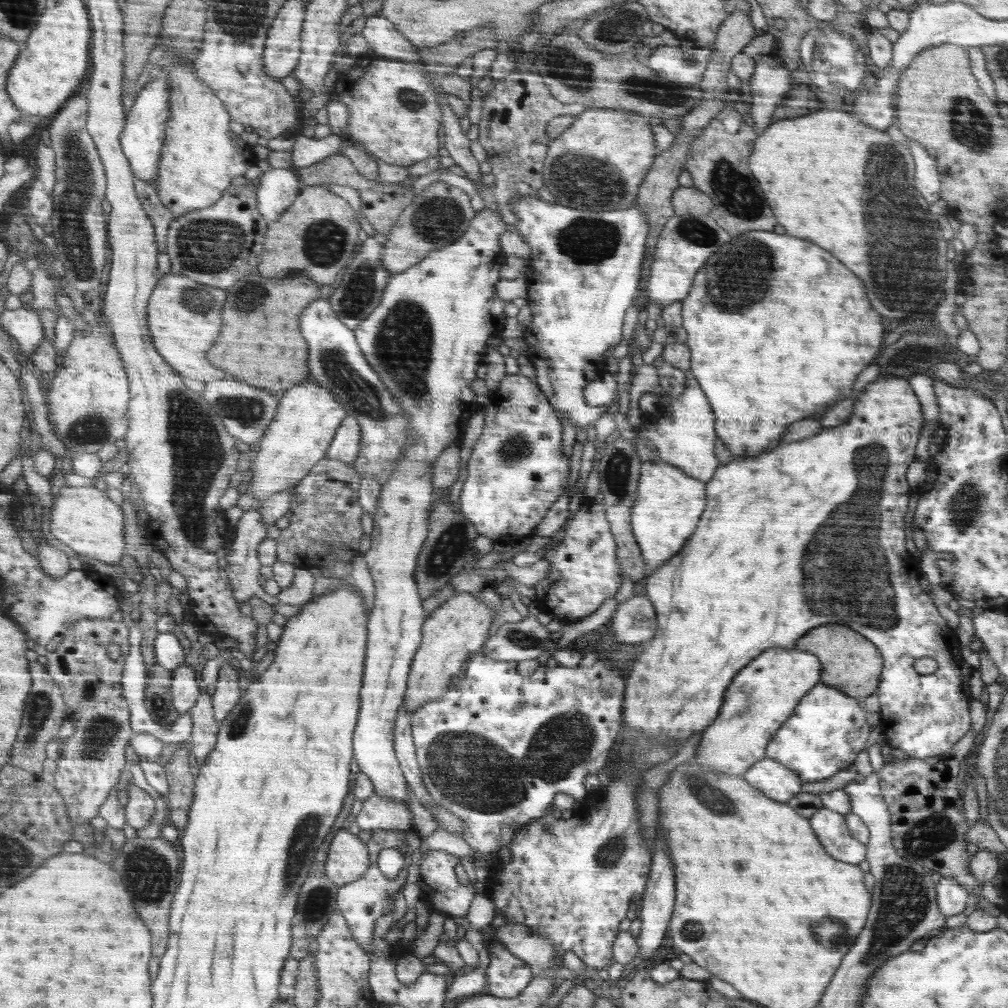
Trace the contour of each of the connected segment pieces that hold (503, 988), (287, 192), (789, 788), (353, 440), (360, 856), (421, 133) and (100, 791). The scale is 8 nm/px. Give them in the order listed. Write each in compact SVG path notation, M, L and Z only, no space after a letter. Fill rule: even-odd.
M504 943L494 946L489 953L489 958L486 972L490 995L513 999L532 982L531 966L510 953Z
M272 168L271 170L262 172L259 178L258 200L260 202L257 204L257 208L261 211L261 215L269 221L269 224L272 224L276 219L281 218L282 214L285 214L290 206L293 206L294 199L298 196L298 192L300 192L300 184L298 184L296 174L290 168Z
M767 757L753 764L743 778L767 797L782 803L801 794L801 778L785 765Z
M348 416L334 435L325 457L352 463L357 459L361 440L361 430L354 416Z
M348 829L335 834L324 864L324 874L337 888L363 879L372 863L364 842Z
M369 51L357 57L349 74L339 74L331 90L350 112L344 136L359 142L386 164L406 167L438 157L440 140L436 138L442 120L441 97L434 92L430 76L417 67Z
M90 619L82 620L82 622L74 622L72 628L68 631L68 636L65 638L65 642L58 647L58 650L54 652L49 651L46 657L48 658L47 666L49 668L50 674L54 677L54 680L61 686L64 698L68 705L67 718L74 723L76 730L75 733L66 740L64 744L63 756L58 760L58 771L55 773L55 786L58 788L58 791L65 796L66 802L69 805L69 812L71 817L76 824L89 823L91 820L99 816L100 808L104 806L104 802L112 796L112 790L120 784L120 776L122 772L128 769L128 758L126 758L126 748L128 745L131 745L133 738L136 736L133 726L133 709L130 708L129 700L125 695L125 666L127 660L129 659L130 653L133 650L133 645L131 644L131 630L130 626L126 624L126 621L116 622L112 619ZM114 643L118 643L122 647L122 656L120 658L114 658L110 656L110 646L113 646Z

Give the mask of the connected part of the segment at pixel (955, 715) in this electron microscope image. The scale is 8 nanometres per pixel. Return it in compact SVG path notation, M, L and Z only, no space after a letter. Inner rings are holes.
M879 376L876 380L868 383L868 386L866 386L863 392L858 396L858 400L854 402L852 412L846 423L837 427L823 428L818 436L812 438L812 442L810 442L810 440L802 440L802 442L792 442L792 444L788 444L788 446L778 446L778 448L774 448L772 452L762 454L762 456L758 456L758 458L738 460L738 458L734 457L730 462L726 462L726 464L722 464L717 468L716 474L707 482L710 484L710 508L705 508L706 516L701 516L702 528L698 528L698 532L693 533L694 540L690 540L690 544L686 544L686 548L682 548L682 552L678 551L678 556L674 555L673 558L662 563L662 566L658 567L658 570L651 572L650 576L647 576L646 594L650 599L650 602L652 602L652 606L654 606L656 622L658 622L658 625L656 625L656 633L654 633L654 636L651 638L652 642L646 640L646 642L642 643L642 648L645 650L642 651L641 656L639 656L637 660L637 664L633 666L633 670L628 672L628 675L630 676L629 686L626 687L625 694L626 732L622 732L624 740L628 740L630 744L634 744L634 742L636 742L636 740L634 740L634 734L642 734L642 736L646 736L646 738L652 740L652 742L666 742L666 740L678 742L678 740L684 740L684 738L687 740L692 734L696 734L696 732L700 732L706 727L709 727L710 724L714 722L714 719L720 714L720 706L722 706L722 700L724 700L726 686L732 682L732 678L736 676L736 672L738 672L740 668L744 668L752 658L756 658L756 656L758 656L760 652L764 652L766 648L774 648L774 646L788 649L794 648L794 644L796 644L798 638L802 638L806 632L812 631L812 628L816 628L816 626L821 627L822 624L844 624L848 626L848 628L854 629L854 632L861 633L862 636L866 637L866 640L872 641L880 650L882 657L884 658L884 668L881 672L880 686L877 687L875 694L878 695L880 703L881 734L884 735L886 745L890 746L891 749L899 749L912 758L929 759L932 756L948 754L954 746L968 734L971 725L969 706L972 698L968 680L970 680L970 674L972 674L972 667L962 658L962 656L960 656L960 644L958 644L958 636L954 634L954 629L950 628L948 623L946 623L946 619L940 616L936 604L930 602L930 598L920 590L920 560L916 560L914 556L908 556L908 552L906 552L906 548L904 548L904 528L906 528L906 512L908 512L908 484L906 484L906 476L904 476L906 470L904 470L904 468L908 468L908 466L914 462L914 450L916 450L916 442L918 442L918 436L920 436L920 428L922 428L922 410L920 410L918 398L914 396L914 392L912 392L912 388L910 388L909 379L902 376ZM922 656L930 656L930 658L934 658L934 660L939 663L936 672L922 675L918 674L918 672L912 668L912 664L914 664L918 658L922 658Z

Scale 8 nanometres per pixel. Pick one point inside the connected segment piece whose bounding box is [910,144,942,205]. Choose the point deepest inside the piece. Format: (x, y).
(926, 180)

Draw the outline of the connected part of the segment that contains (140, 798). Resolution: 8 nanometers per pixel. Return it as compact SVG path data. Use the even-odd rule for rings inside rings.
M132 782L126 786L129 803L126 806L128 823L135 829L144 830L156 817L156 798Z

